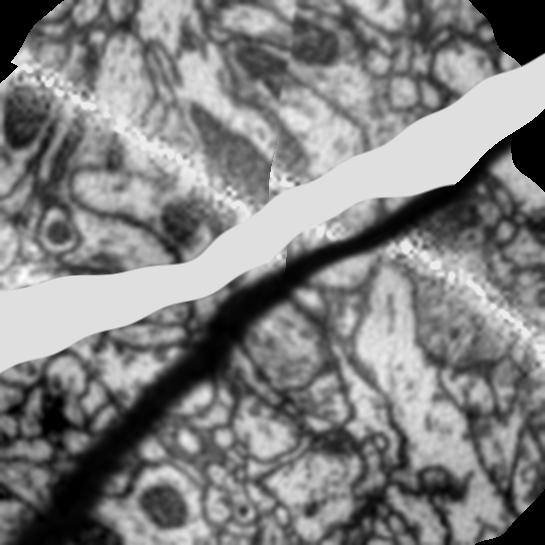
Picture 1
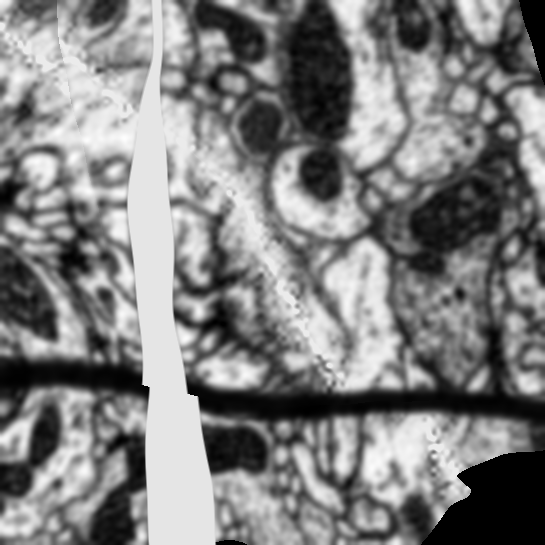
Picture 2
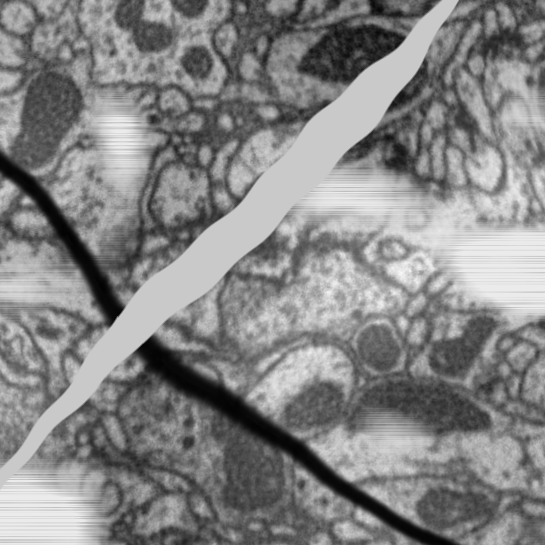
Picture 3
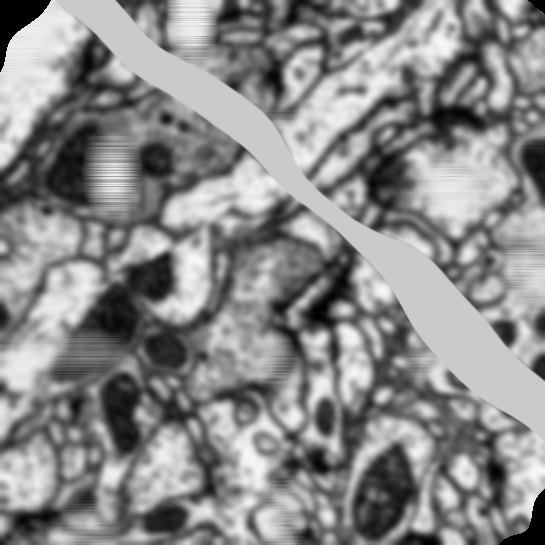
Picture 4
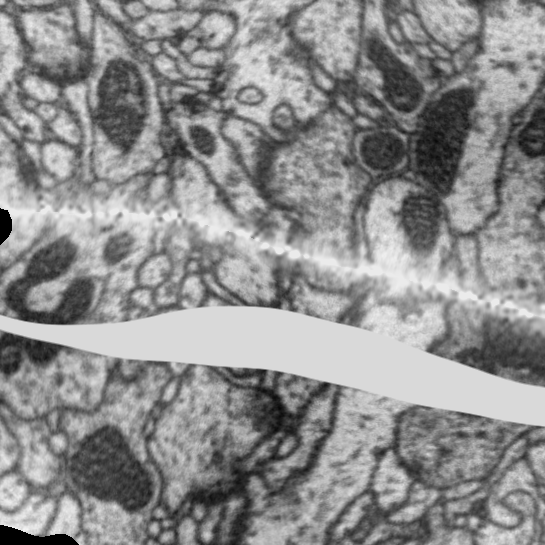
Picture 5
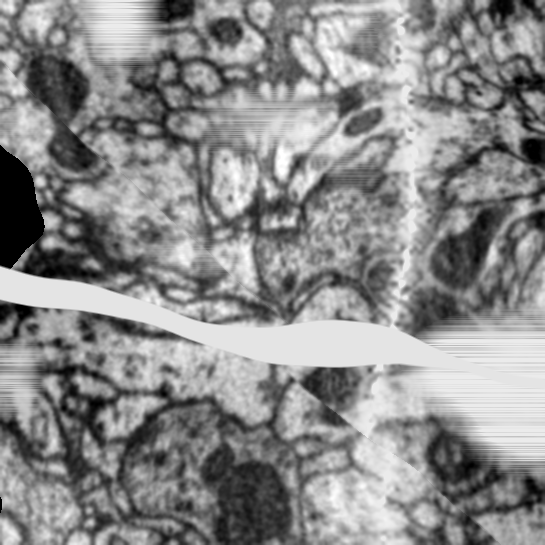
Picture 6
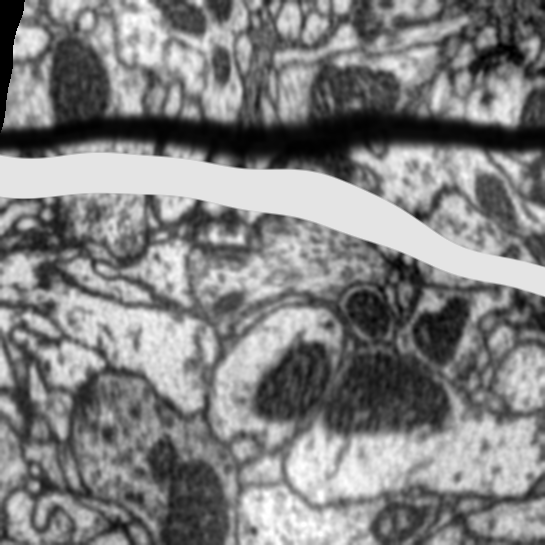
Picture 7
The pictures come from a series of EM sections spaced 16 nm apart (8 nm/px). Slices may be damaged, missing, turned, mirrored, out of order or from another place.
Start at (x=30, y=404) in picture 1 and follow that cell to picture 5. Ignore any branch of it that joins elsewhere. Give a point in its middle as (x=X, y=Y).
(x=158, y=25)

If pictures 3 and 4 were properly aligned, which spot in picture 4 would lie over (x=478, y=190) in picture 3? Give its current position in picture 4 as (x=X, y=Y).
(x=261, y=504)

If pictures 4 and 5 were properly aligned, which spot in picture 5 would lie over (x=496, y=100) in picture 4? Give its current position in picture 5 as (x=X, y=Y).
(x=187, y=526)

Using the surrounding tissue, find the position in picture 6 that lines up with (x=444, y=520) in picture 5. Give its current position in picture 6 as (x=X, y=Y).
(x=87, y=492)

